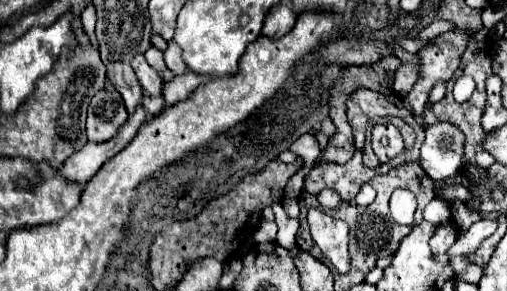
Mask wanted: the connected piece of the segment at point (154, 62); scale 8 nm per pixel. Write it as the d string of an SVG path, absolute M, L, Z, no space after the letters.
M151 47L151 49L147 49L145 51L145 59L147 59L147 63L159 73L159 75L163 75L165 73L165 61L163 61L163 53L159 51L159 49L155 49L155 47Z

